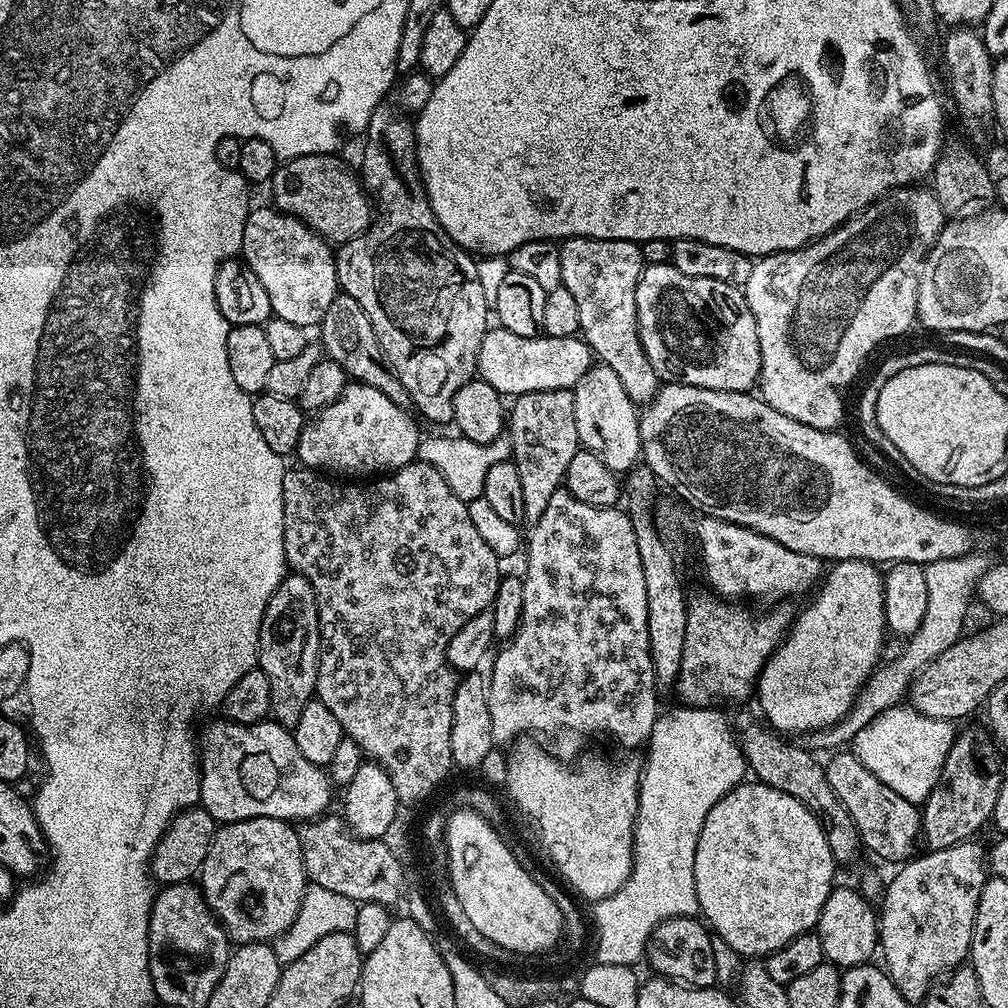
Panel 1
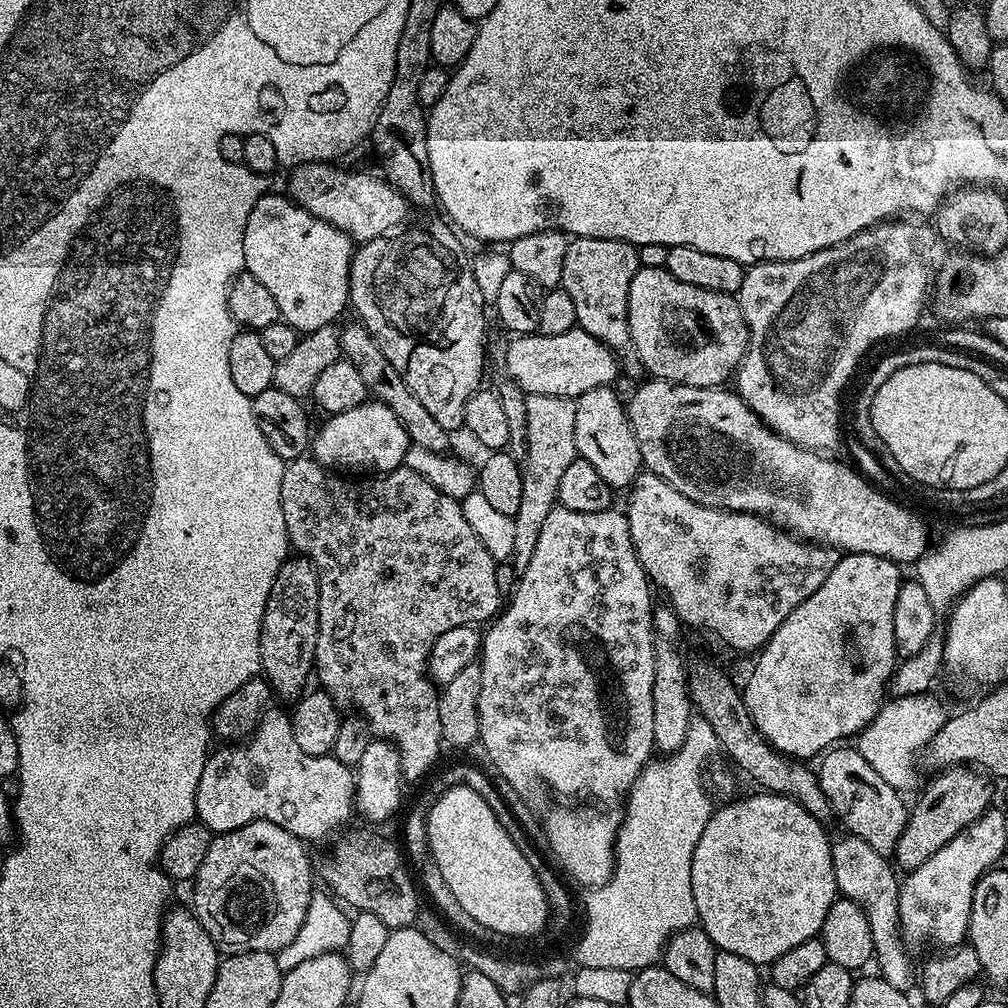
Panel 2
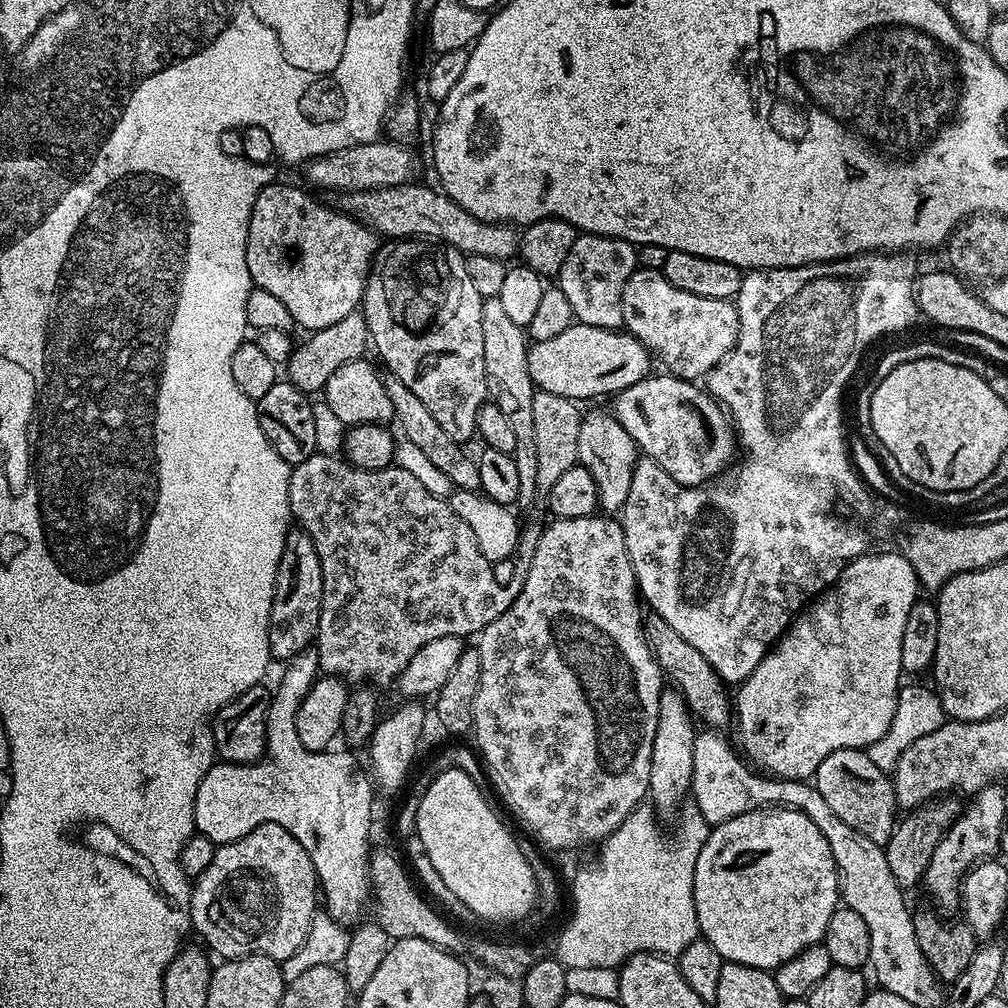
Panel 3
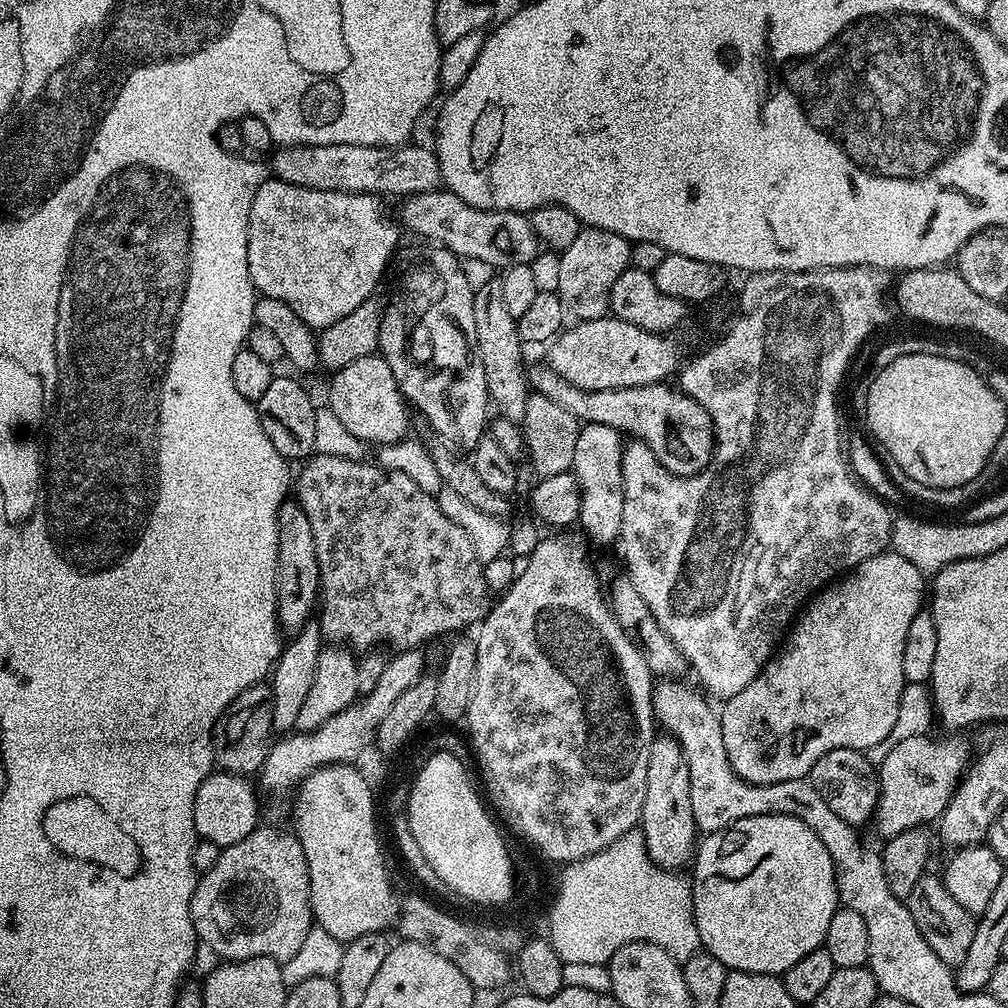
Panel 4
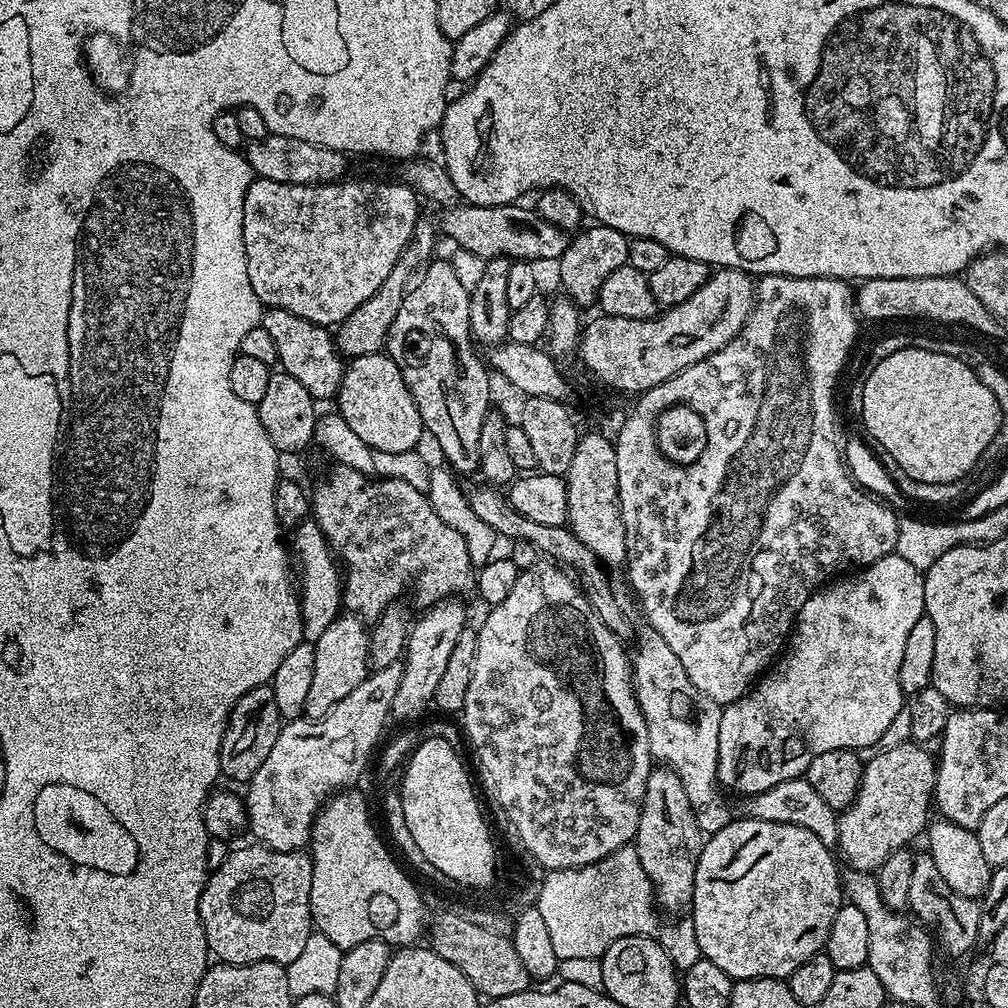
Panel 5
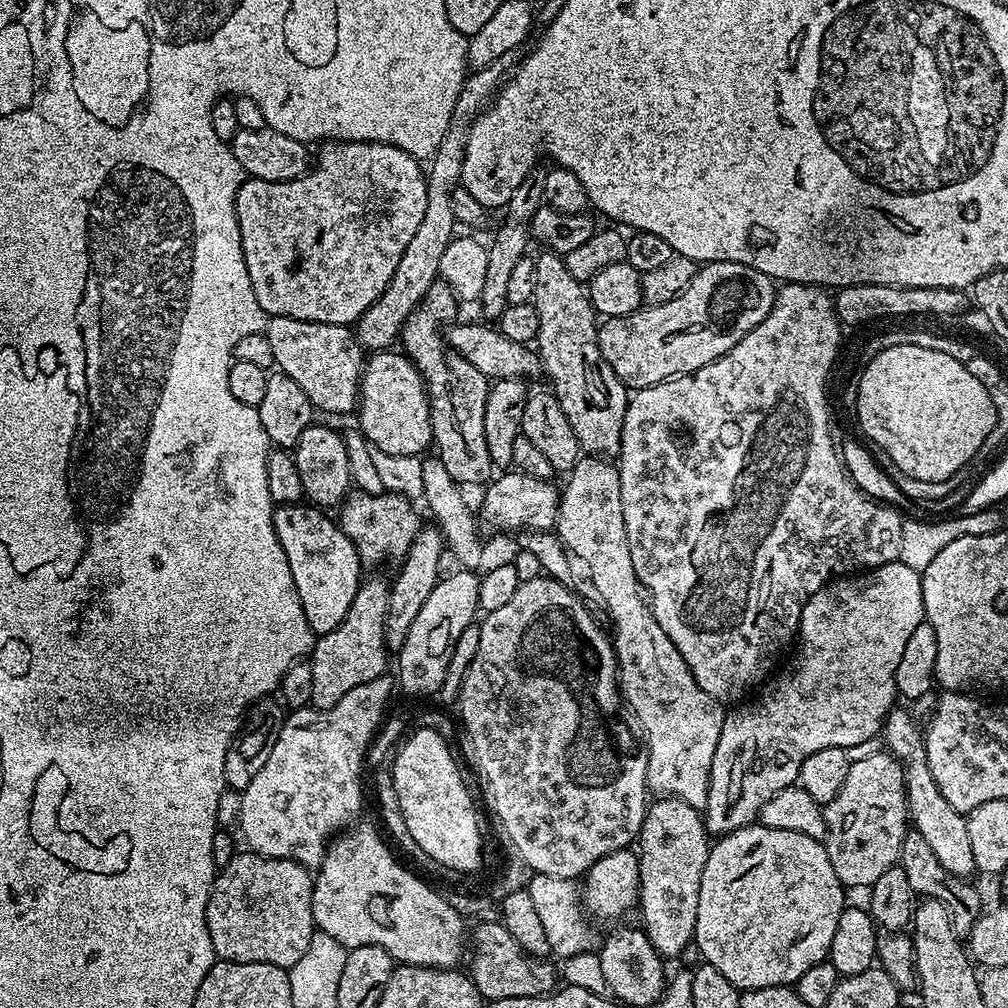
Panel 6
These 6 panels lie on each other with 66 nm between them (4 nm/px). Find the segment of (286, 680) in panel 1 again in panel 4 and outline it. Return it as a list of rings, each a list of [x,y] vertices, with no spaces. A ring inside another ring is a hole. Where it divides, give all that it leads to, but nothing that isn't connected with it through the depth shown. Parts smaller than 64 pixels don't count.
[[[285,498],[278,510],[278,558],[276,559],[276,617],[285,633],[295,634],[313,619],[321,599],[320,567],[310,518],[295,498]]]

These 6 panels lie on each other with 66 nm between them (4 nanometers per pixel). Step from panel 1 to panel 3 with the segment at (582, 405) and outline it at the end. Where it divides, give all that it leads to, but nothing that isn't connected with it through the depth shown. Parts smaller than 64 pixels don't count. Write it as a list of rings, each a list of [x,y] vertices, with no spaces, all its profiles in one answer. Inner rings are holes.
[[[611,411],[583,413],[578,430],[578,460],[583,468],[590,470],[598,486],[600,508],[605,513],[616,514],[623,509],[626,494],[630,494],[637,459],[638,449],[634,438],[622,430],[622,422],[618,422]]]

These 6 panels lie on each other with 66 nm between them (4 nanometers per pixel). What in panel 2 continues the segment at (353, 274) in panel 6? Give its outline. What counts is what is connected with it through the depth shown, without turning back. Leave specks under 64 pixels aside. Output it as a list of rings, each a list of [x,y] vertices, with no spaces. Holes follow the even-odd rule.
[[[265,194],[258,198],[242,238],[245,269],[278,302],[280,319],[297,332],[313,332],[335,325],[349,307],[348,275],[352,265],[354,241],[342,230],[322,222],[287,195]]]

